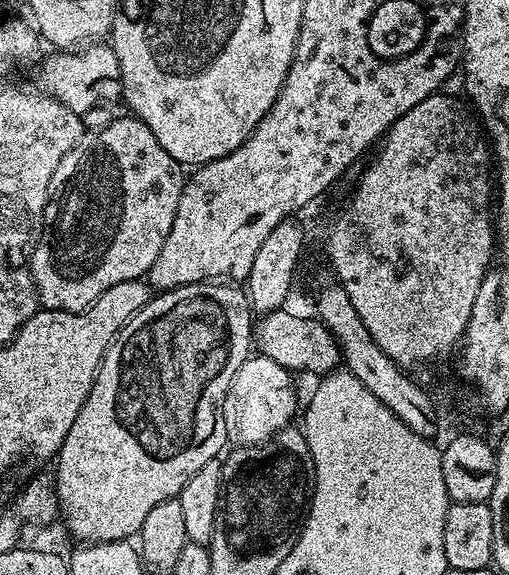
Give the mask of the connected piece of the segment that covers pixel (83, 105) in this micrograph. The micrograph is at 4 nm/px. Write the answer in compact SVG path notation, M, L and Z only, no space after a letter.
M89 43L79 51L52 51L40 69L40 81L43 92L81 115L98 108L103 101L117 100L122 93L118 55L108 43Z

